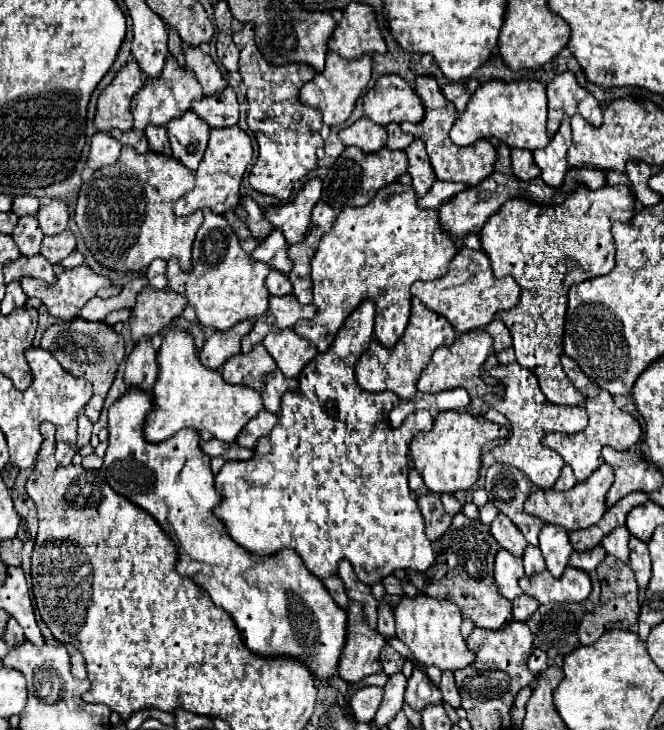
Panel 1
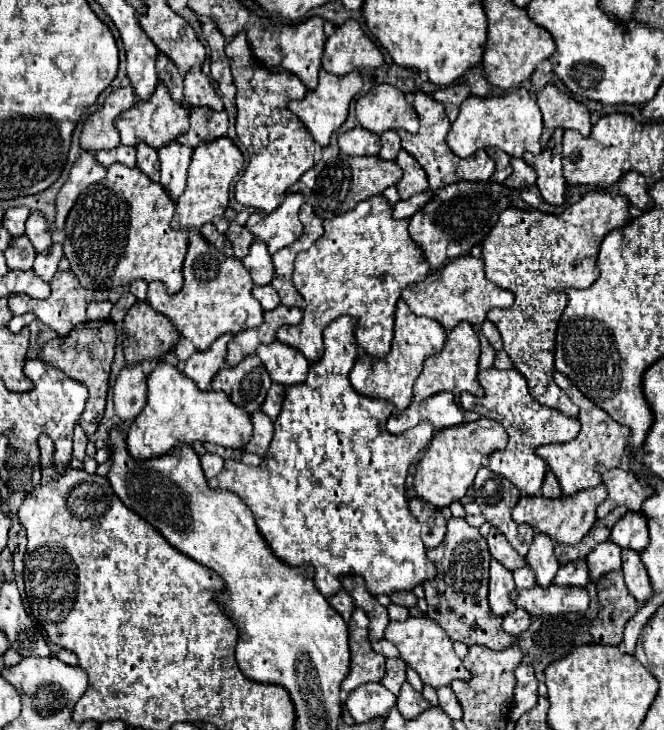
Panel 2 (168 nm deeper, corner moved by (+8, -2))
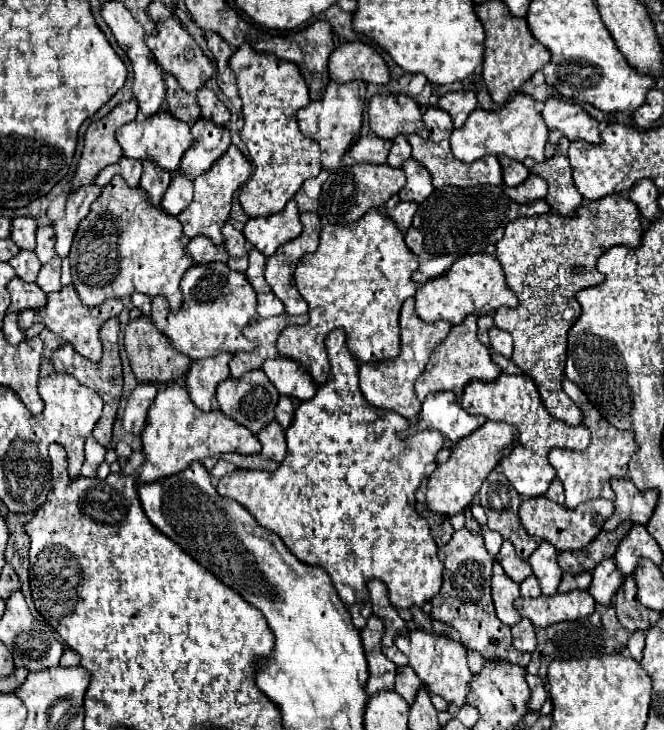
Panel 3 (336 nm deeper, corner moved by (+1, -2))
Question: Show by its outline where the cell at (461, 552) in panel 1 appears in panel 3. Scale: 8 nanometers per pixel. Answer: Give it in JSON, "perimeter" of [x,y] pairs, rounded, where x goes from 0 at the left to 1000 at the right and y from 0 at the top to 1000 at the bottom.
{"perimeter":[[[703,723],[682,729],[682,737],[670,748],[664,748],[658,759],[661,767],[670,773],[670,784],[667,784],[667,803],[661,814],[649,822],[652,830],[649,844],[655,849],[682,858],[691,866],[697,885],[703,890],[718,890],[730,904],[745,904],[745,907],[758,904],[791,915],[800,904],[800,896],[773,888],[770,863],[745,844],[745,833],[739,827],[742,762],[730,753],[727,732],[706,729]]]}

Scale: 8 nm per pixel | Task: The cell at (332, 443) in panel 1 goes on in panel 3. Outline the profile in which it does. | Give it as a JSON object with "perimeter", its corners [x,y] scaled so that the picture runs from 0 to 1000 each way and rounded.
{"perimeter":[[[502,452],[492,466],[489,466],[489,477],[492,477],[492,488],[495,488],[495,499],[498,499],[498,510],[495,510],[495,521],[492,526],[486,526],[477,540],[456,551],[447,562],[444,562],[444,575],[438,581],[438,586],[429,592],[432,595],[432,625],[426,630],[426,636],[420,636],[420,641],[414,647],[399,647],[399,644],[354,644],[354,649],[348,652],[336,652],[330,660],[327,660],[327,674],[333,679],[342,679],[342,682],[351,682],[357,685],[363,693],[369,693],[378,707],[387,712],[390,721],[414,729],[426,745],[435,751],[435,756],[453,767],[456,773],[462,775],[483,775],[495,784],[514,822],[529,830],[535,825],[544,825],[544,822],[553,822],[556,819],[556,811],[553,811],[553,797],[568,792],[574,797],[589,797],[589,827],[595,833],[619,833],[619,830],[637,830],[640,825],[646,825],[664,805],[664,789],[667,789],[667,770],[658,764],[658,748],[646,732],[646,718],[643,712],[637,712],[637,707],[631,707],[625,701],[625,671],[631,668],[637,652],[640,652],[640,638],[646,633],[655,633],[658,627],[658,619],[667,614],[667,595],[664,592],[634,592],[628,597],[619,597],[613,603],[604,603],[598,597],[601,586],[607,586],[604,581],[604,573],[601,567],[595,564],[583,564],[577,559],[559,559],[553,553],[553,548],[547,548],[547,540],[541,537],[541,526],[538,526],[538,496],[535,490],[529,488],[529,482],[523,479],[520,474],[520,458],[517,452]]]}

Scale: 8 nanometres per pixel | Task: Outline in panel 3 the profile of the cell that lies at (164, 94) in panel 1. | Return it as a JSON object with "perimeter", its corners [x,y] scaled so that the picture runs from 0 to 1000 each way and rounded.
{"perimeter":[[[239,153],[233,159],[215,162],[212,167],[200,164],[197,170],[182,173],[176,178],[176,195],[185,205],[185,214],[203,219],[224,219],[233,227],[264,238],[279,205],[288,200],[288,181],[285,181],[285,170],[261,162],[255,153]]]}

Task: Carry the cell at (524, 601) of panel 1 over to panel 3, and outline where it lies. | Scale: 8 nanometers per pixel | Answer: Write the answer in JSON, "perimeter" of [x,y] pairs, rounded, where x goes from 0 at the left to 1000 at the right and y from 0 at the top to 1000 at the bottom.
{"perimeter":[[[785,849],[782,855],[770,858],[770,866],[773,866],[773,885],[785,893],[803,896],[809,885],[809,874],[806,874],[806,860],[800,860],[800,852]]]}

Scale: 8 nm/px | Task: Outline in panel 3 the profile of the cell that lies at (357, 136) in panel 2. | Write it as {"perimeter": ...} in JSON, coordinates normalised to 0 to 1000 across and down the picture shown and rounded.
{"perimeter":[[[562,184],[547,186],[529,200],[526,214],[535,222],[547,222],[547,225],[577,225],[583,219],[589,197],[592,197],[589,192],[577,192],[577,189],[568,189]]]}

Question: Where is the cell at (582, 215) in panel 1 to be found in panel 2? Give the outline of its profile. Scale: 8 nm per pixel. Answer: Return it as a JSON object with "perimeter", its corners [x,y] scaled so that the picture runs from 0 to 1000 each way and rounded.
{"perimeter":[[[886,263],[880,266],[867,279],[855,279],[846,293],[819,293],[813,288],[780,288],[780,285],[762,285],[753,290],[747,310],[735,318],[735,323],[726,332],[726,353],[732,359],[732,381],[744,389],[774,400],[777,411],[765,425],[738,425],[735,438],[747,444],[756,466],[759,466],[759,482],[768,488],[774,504],[792,518],[798,540],[804,548],[810,548],[816,556],[837,559],[855,570],[870,570],[867,553],[837,529],[834,523],[834,463],[837,463],[837,447],[846,433],[846,425],[852,422],[849,400],[855,395],[886,395],[901,381],[901,340],[907,326],[931,312],[946,307],[949,277],[946,271],[922,263]]]}

